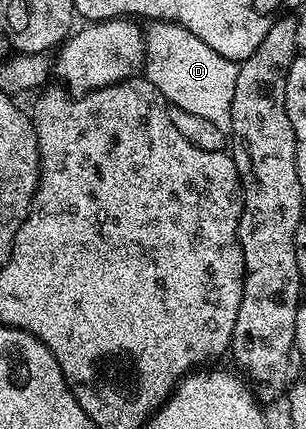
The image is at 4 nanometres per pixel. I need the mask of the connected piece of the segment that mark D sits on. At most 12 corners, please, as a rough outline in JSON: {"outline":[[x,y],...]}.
{"outline":[[172,21],[144,32],[146,80],[232,130],[239,62]]}

